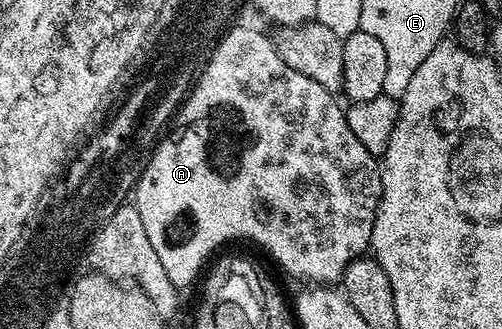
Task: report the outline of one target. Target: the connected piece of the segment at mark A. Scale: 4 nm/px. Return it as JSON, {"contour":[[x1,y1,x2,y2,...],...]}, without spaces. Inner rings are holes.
{"contour":[[252,25,233,26,223,36,218,53,212,59,211,67,206,72,199,74,196,84,200,91,192,95,192,103,184,107,184,115,180,115,180,123,184,127,176,127,176,135,160,147,160,155,152,159,152,167,148,167,144,174,144,180,137,183,134,188,134,206,138,209,138,217,142,217,142,226,146,229,146,237,150,239,150,245,154,245,154,253,158,253,158,261,162,261,162,269,166,269,166,277,172,279,172,283,178,289,185,289,192,283,188,275,196,275,203,265,204,259,213,258,212,250,228,243,231,239,249,239,257,243,262,250,268,251,268,255,288,275,296,279,305,279,308,285,336,285,344,278,344,270,355,259,361,258,371,248,372,230,376,214,380,208,380,198,384,190,380,180,381,164,377,156,371,155,366,145,357,143,354,133,350,133,350,125,346,118,345,108,340,108,337,96,328,91,317,81,312,81,309,76,298,73,292,69,289,60,278,50,277,44,267,39,260,31,255,31],[175,215,188,215,188,223,192,226,192,232,188,239,181,243,171,243,168,240,168,230,171,229,172,219]]}

